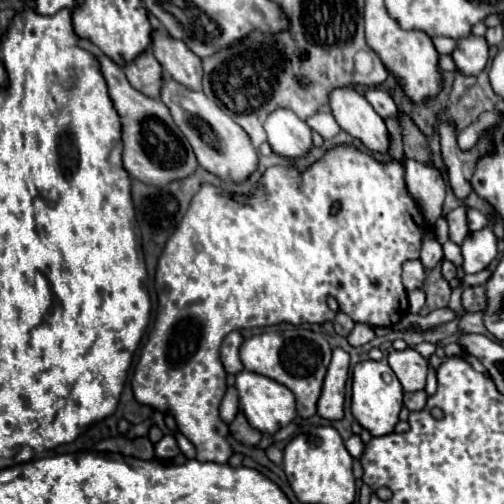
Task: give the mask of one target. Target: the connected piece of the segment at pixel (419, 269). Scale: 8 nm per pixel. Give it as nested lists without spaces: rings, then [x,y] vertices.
[[[408,260],[404,262],[402,266],[402,282],[404,282],[404,288],[410,292],[414,288],[420,288],[424,284],[424,278],[426,278],[426,272],[424,272],[424,266],[420,260]]]

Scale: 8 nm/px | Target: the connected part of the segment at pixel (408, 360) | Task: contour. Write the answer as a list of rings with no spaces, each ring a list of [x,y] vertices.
[[[406,348],[400,352],[390,352],[388,362],[390,362],[390,368],[394,370],[394,374],[398,376],[404,392],[424,390],[426,374],[428,374],[428,362],[416,350]]]

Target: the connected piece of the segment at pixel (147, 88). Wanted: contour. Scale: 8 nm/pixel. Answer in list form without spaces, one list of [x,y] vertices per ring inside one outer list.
[[[146,50],[142,56],[138,56],[132,64],[124,68],[128,82],[142,94],[150,98],[160,98],[162,86],[164,86],[164,70],[156,56]]]

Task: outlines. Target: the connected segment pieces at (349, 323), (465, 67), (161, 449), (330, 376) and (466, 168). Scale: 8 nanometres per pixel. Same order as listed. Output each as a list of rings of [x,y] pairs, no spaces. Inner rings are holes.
[[[338,312],[332,324],[334,324],[336,334],[340,334],[340,336],[344,336],[344,338],[348,338],[350,332],[352,332],[352,328],[354,328],[354,320],[352,320],[348,314],[344,314],[344,312]]]
[[[468,36],[460,38],[452,58],[462,74],[480,74],[490,58],[490,48],[484,36]]]
[[[164,436],[164,438],[154,446],[154,450],[156,450],[156,456],[160,456],[160,458],[174,458],[174,456],[180,454],[180,448],[178,448],[174,436]]]
[[[336,348],[332,362],[328,366],[328,374],[324,378],[322,396],[318,400],[318,416],[326,418],[326,420],[342,420],[344,418],[348,368],[350,368],[348,352],[344,352],[342,348]]]
[[[440,124],[440,144],[442,144],[442,160],[444,160],[444,166],[448,172],[448,182],[454,190],[456,198],[466,200],[472,192],[470,178],[472,178],[474,164],[480,154],[488,152],[488,142],[482,138],[478,142],[480,146],[474,146],[470,152],[462,152],[456,144],[454,128],[448,124]]]

